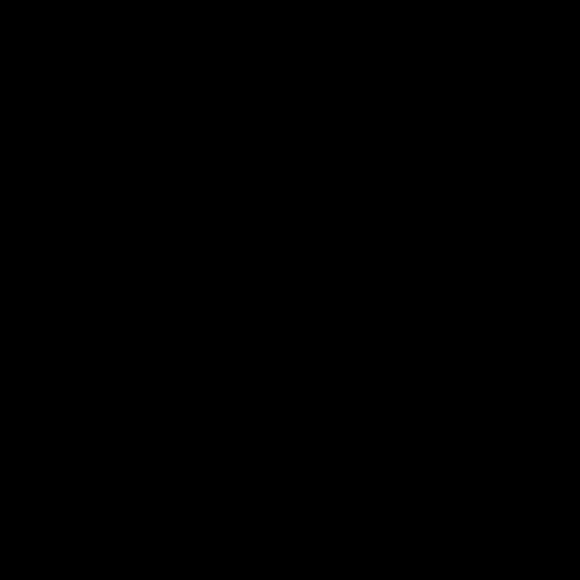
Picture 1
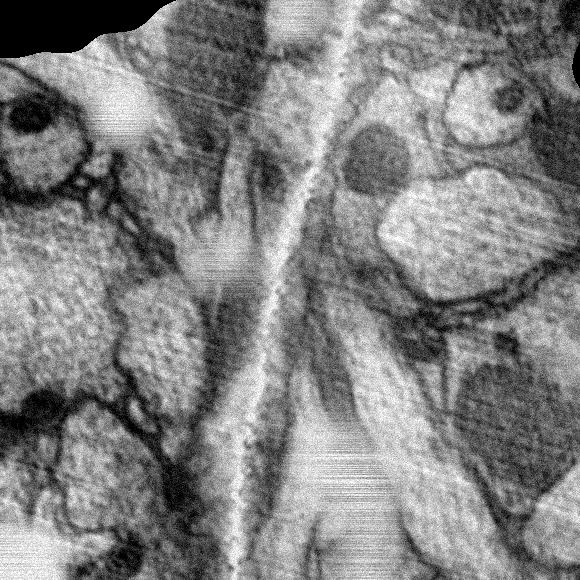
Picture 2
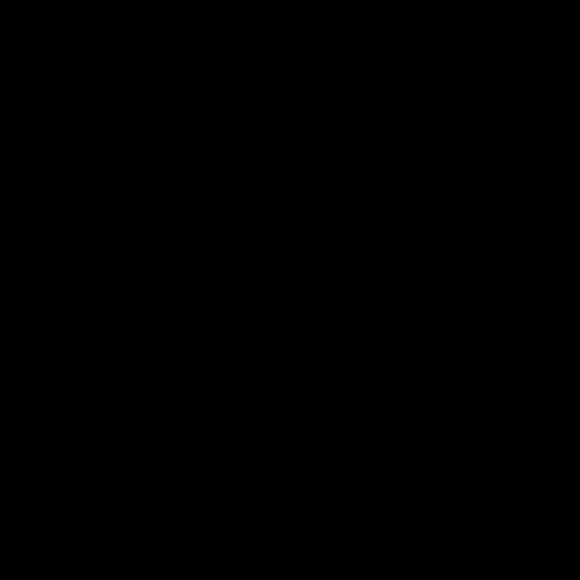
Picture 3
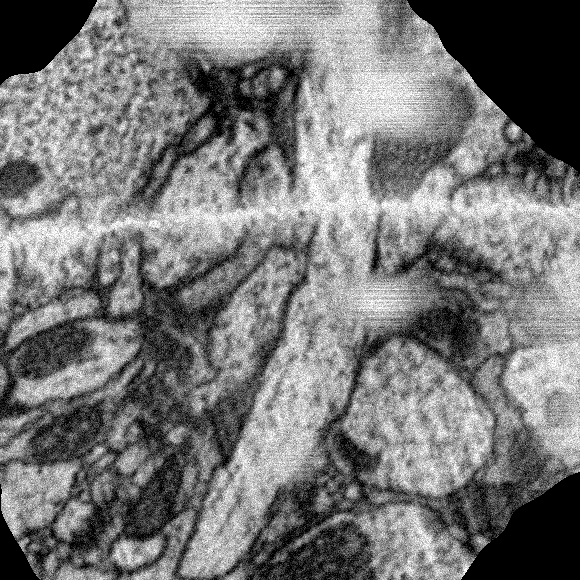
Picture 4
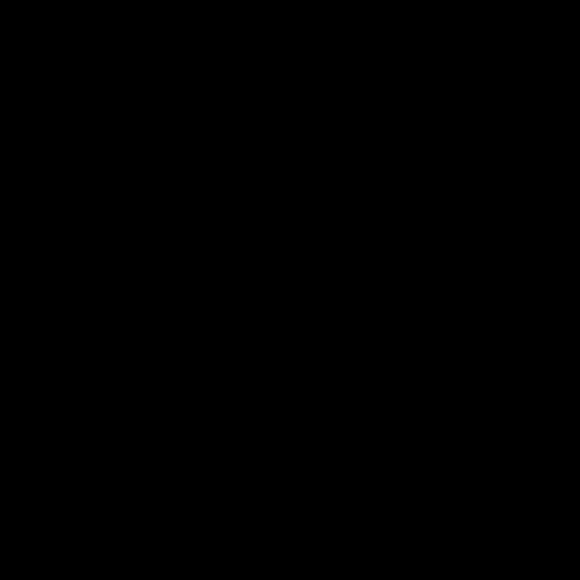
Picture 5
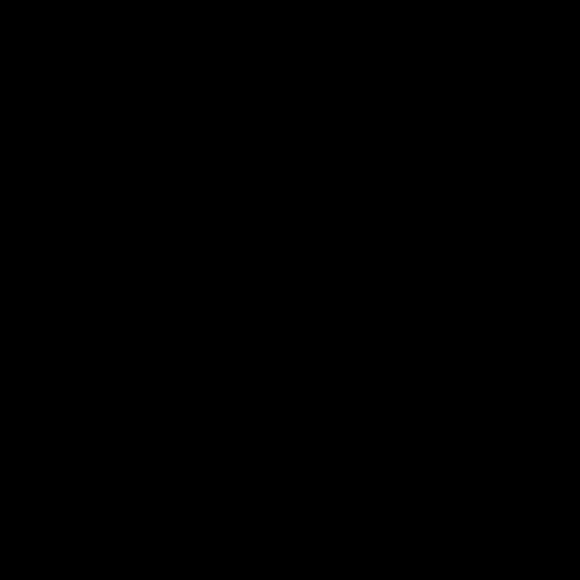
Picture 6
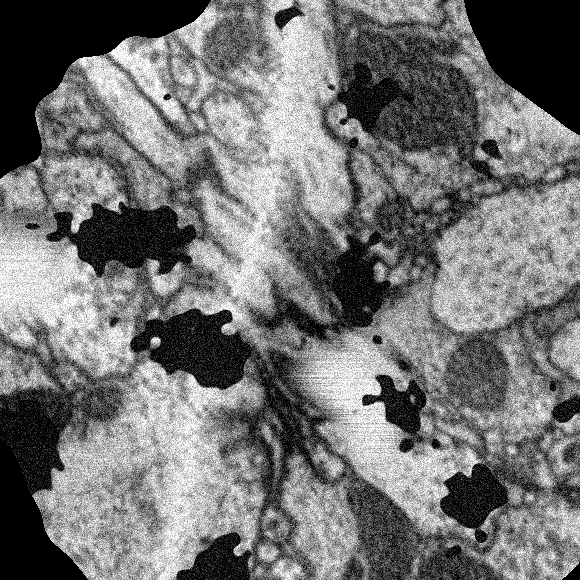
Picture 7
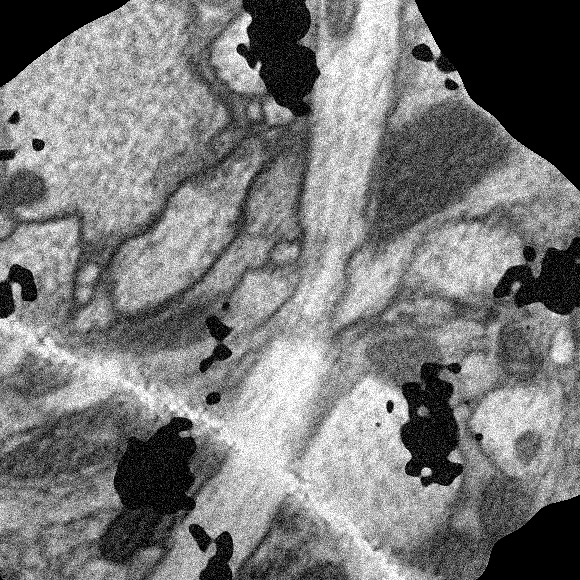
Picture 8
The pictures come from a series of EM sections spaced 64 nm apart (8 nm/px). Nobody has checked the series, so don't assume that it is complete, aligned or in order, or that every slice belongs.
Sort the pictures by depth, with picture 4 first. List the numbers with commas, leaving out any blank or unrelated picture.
4, 8, 2, 7

